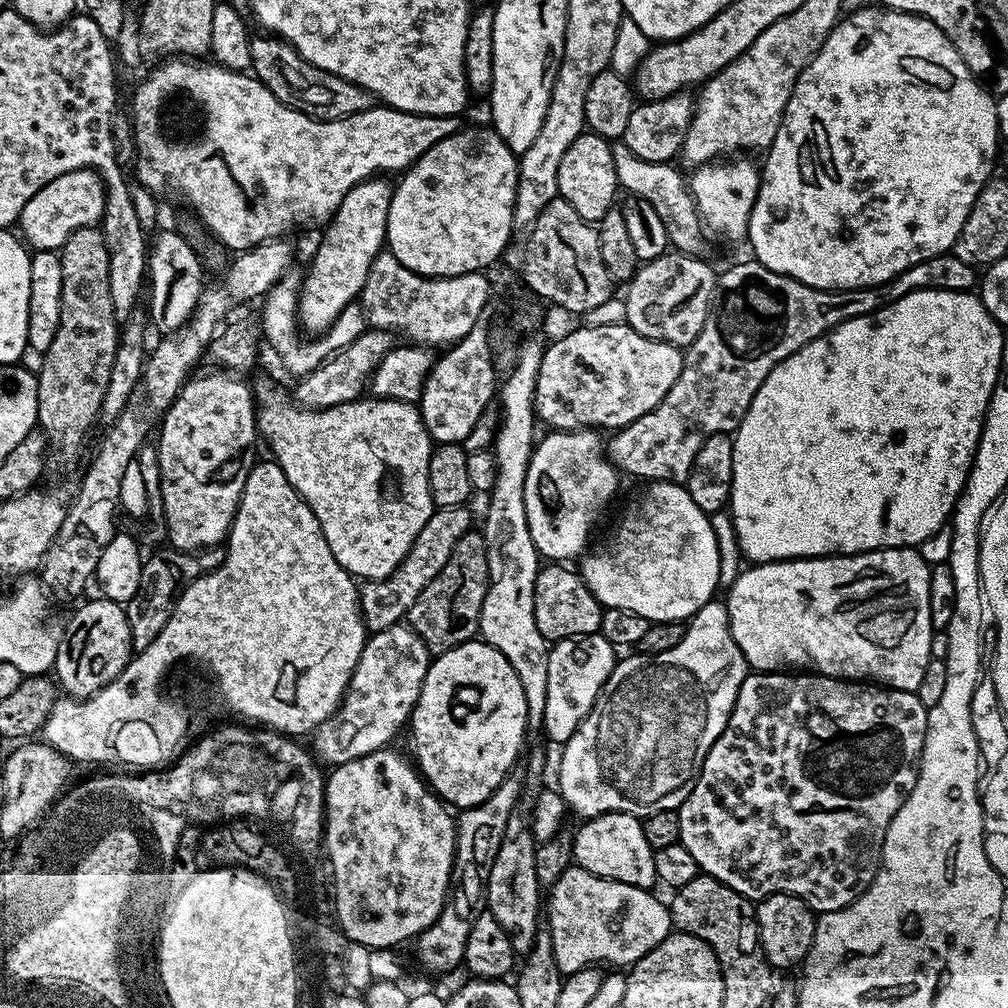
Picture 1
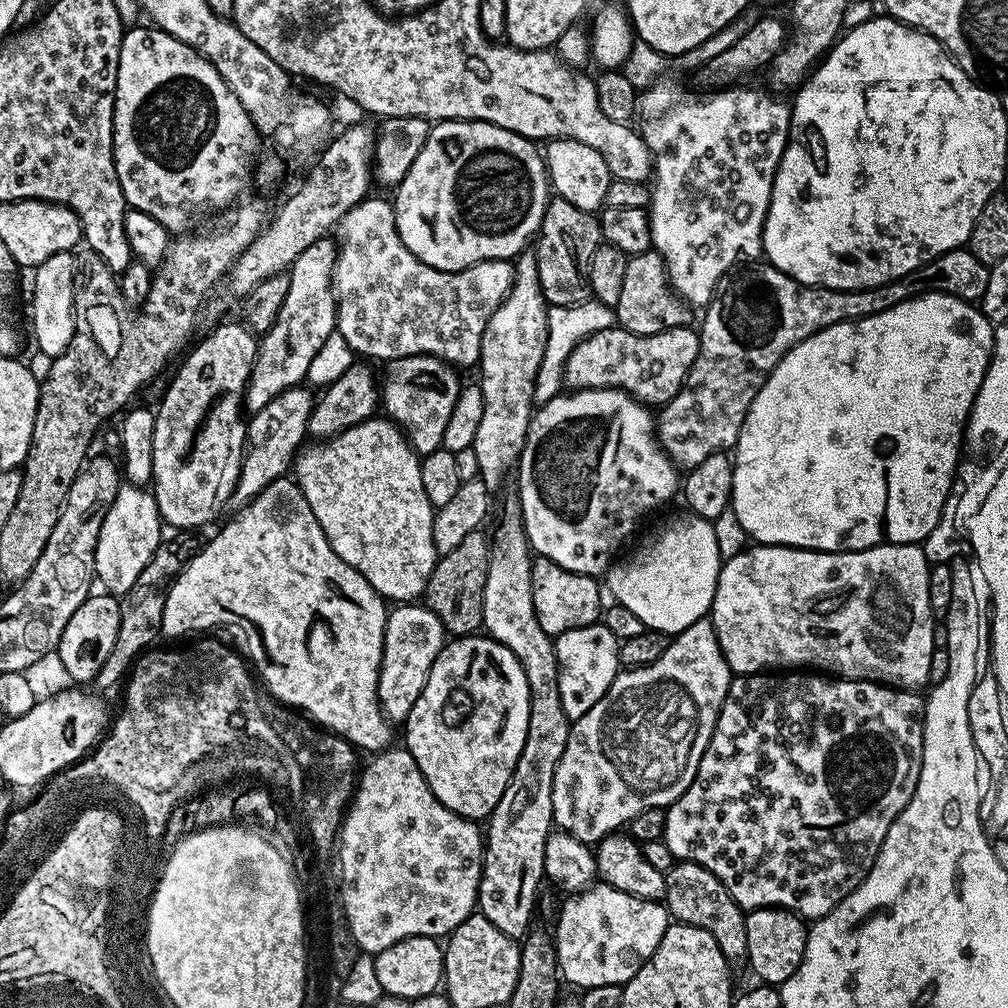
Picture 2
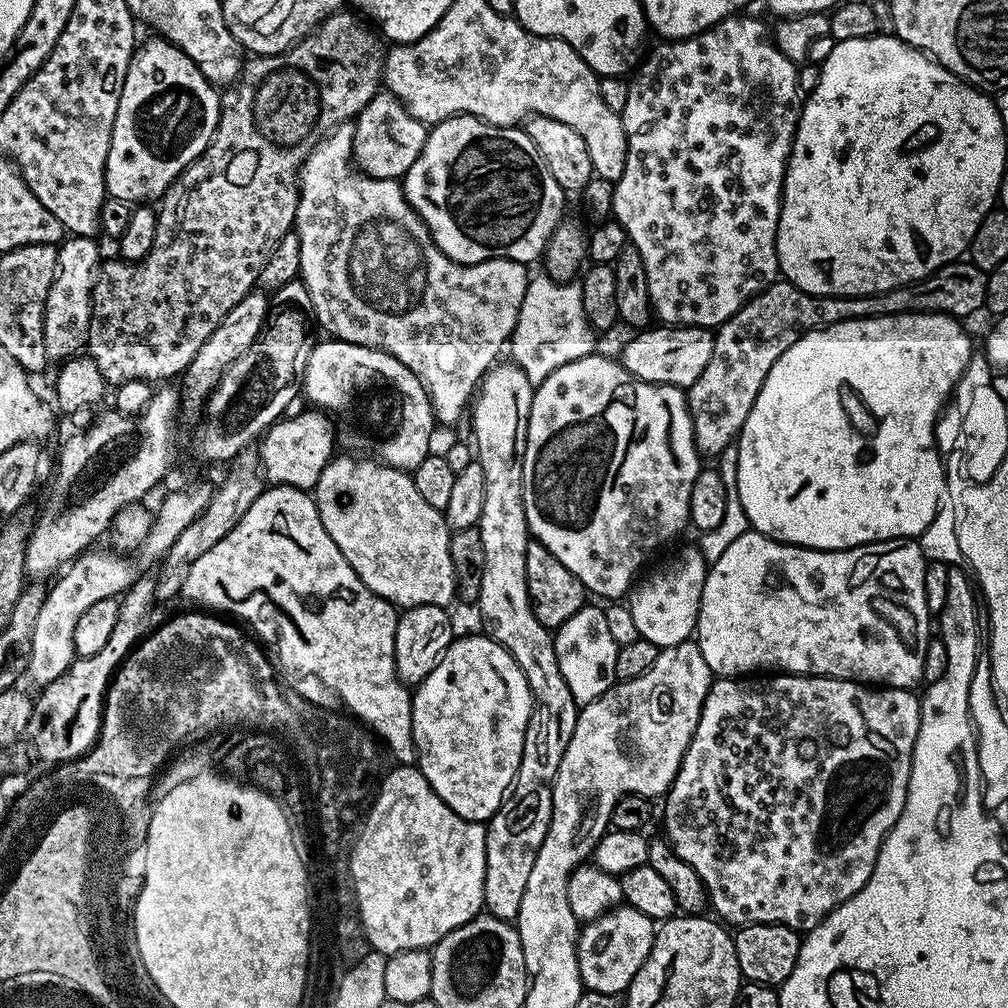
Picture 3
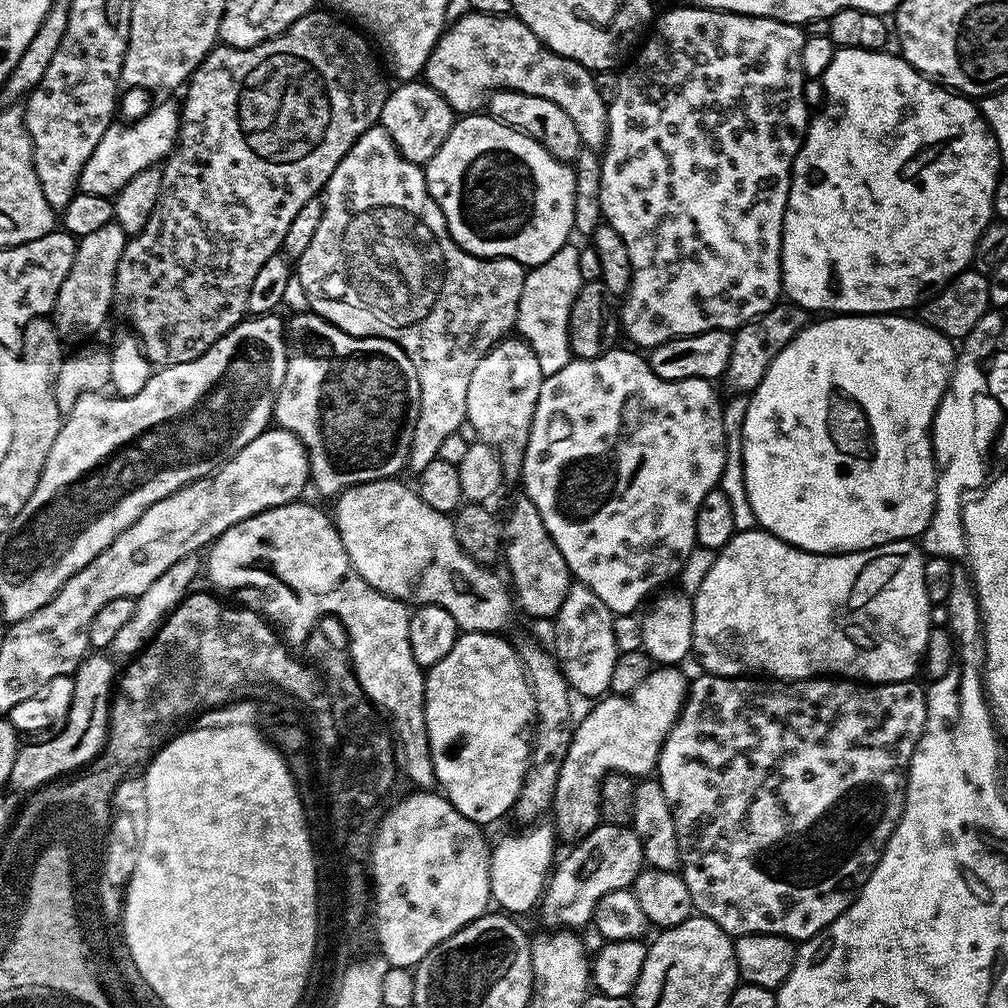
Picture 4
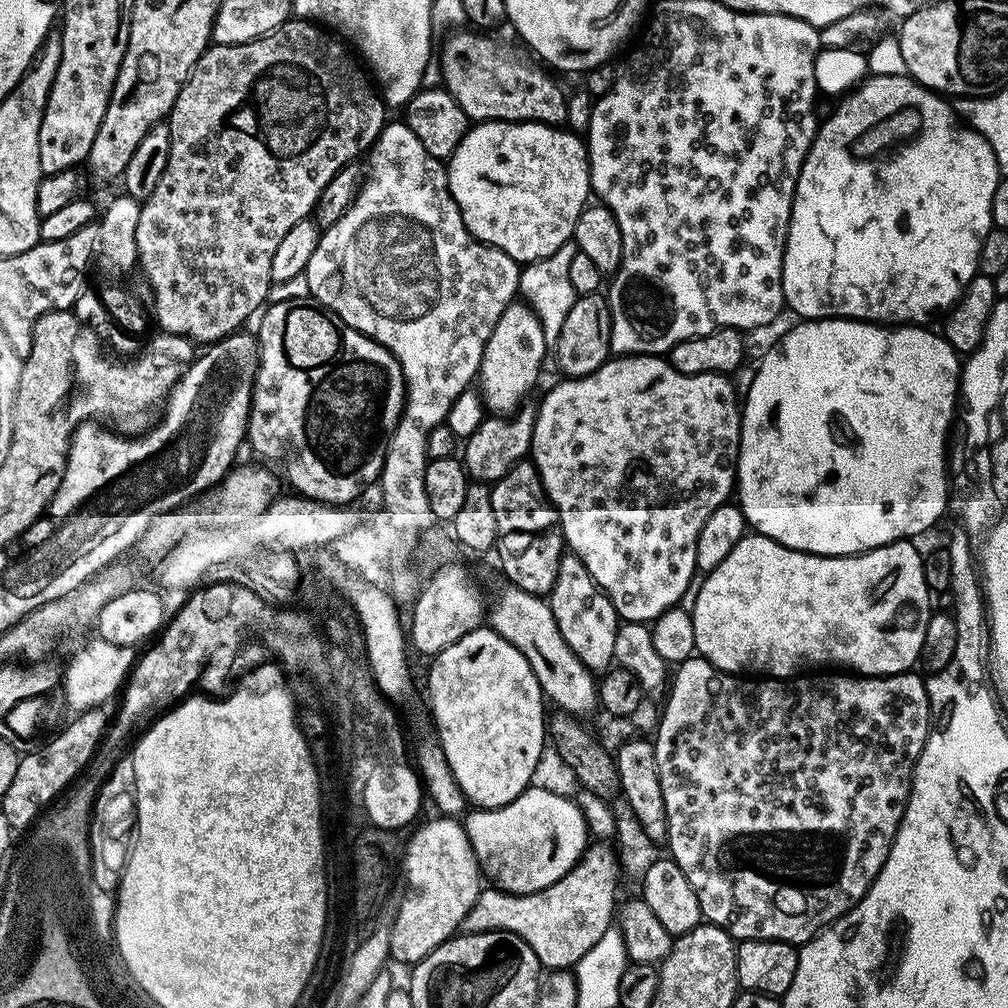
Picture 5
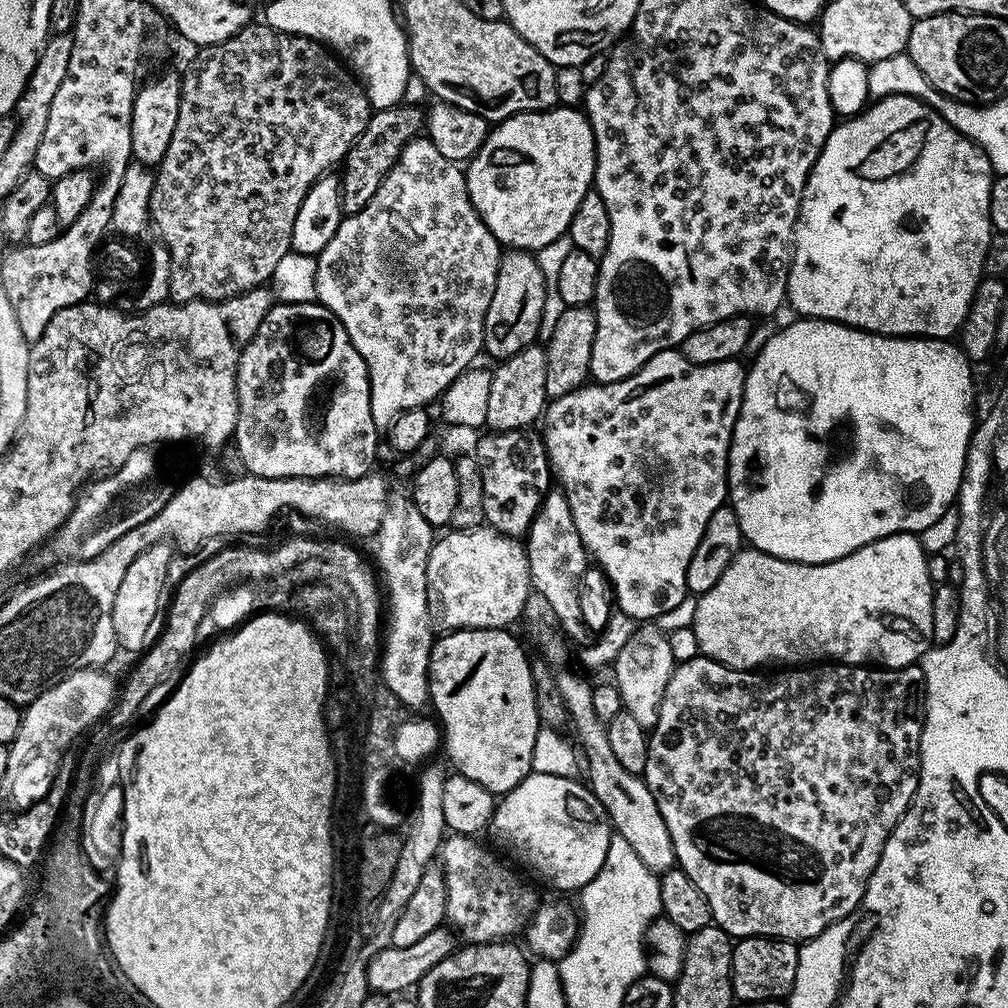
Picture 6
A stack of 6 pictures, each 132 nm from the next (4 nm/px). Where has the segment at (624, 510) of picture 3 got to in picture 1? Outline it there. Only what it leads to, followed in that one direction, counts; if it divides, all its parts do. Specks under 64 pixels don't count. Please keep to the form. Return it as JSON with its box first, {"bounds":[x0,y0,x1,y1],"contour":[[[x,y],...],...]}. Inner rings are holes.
{"bounds":[526,428,621,562],"contour":[[[577,428],[575,432],[552,430],[547,434],[533,447],[526,470],[526,522],[545,561],[572,562],[568,560],[575,561],[589,547],[592,527],[615,498],[621,477],[609,461],[606,440],[599,431]]]}

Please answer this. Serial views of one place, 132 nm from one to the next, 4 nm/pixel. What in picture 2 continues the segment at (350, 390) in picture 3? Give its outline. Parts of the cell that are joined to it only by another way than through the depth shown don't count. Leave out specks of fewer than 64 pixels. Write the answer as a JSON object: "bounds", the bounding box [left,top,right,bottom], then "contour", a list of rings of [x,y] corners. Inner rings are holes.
{"bounds":[382,356,460,457],"contour":[[[403,356],[397,360],[387,361],[388,368],[382,372],[382,408],[387,419],[391,420],[405,436],[409,444],[416,449],[421,457],[429,456],[445,443],[444,435],[448,432],[448,423],[456,412],[456,403],[460,400],[460,376],[451,364],[439,360],[436,356]]]}

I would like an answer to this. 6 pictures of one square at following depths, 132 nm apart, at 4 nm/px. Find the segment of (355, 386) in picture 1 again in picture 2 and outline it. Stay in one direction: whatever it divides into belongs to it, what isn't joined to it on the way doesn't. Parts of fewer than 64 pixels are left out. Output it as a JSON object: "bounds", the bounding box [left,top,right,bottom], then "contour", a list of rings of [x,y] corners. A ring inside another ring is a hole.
{"bounds":[230,386,314,509],"contour":[[[297,386],[282,390],[282,394],[270,398],[270,402],[266,402],[266,406],[262,406],[262,410],[251,413],[250,419],[247,421],[246,455],[230,501],[231,507],[234,506],[233,509],[243,508],[258,494],[262,494],[262,490],[266,490],[266,486],[270,486],[270,482],[289,475],[308,436],[308,419],[314,405],[314,392],[312,396],[311,390],[304,387]]]}

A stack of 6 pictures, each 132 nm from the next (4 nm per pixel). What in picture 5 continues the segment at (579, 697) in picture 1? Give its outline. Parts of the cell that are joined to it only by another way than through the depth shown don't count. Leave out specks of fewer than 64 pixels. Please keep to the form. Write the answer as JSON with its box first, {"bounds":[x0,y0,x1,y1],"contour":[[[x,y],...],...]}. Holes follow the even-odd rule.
{"bounds":[547,554,622,673],"contour":[[[564,554],[560,557],[557,578],[547,601],[558,622],[558,630],[562,630],[562,638],[566,638],[566,646],[570,646],[593,673],[603,673],[613,663],[615,634],[622,621],[610,598],[596,585],[596,579],[577,556]]]}

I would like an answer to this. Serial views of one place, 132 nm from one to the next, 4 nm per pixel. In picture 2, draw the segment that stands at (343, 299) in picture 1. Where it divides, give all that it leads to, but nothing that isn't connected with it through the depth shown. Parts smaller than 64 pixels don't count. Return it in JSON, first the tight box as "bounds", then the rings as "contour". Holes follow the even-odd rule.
{"bounds":[244,239,337,413],"contour":[[[331,239],[315,240],[309,248],[302,250],[298,258],[292,263],[288,272],[290,278],[290,294],[286,294],[286,302],[276,315],[274,326],[270,326],[268,332],[263,333],[258,344],[256,361],[252,367],[252,373],[248,379],[248,388],[244,392],[244,408],[249,413],[262,410],[270,398],[282,394],[282,390],[295,388],[301,383],[300,380],[312,368],[316,355],[324,348],[324,343],[336,332],[336,293],[332,286],[332,271],[336,265],[337,245]]]}

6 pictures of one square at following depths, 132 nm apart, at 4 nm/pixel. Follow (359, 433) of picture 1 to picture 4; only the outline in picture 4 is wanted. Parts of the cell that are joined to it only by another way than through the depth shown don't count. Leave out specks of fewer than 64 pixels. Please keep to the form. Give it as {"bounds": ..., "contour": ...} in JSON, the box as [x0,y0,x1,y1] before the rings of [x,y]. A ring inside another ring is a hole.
{"bounds":[335,478,514,633],"contour":[[[389,478],[355,484],[335,497],[336,533],[342,538],[342,546],[354,570],[358,570],[358,574],[367,584],[374,586],[374,590],[402,600],[409,606],[433,604],[444,608],[446,614],[454,618],[461,633],[503,633],[503,628],[512,620],[512,608],[514,612],[514,596],[509,585],[502,576],[500,581],[499,574],[492,572],[496,570],[489,570],[464,553],[454,534],[451,515],[426,506],[415,487],[411,483],[403,484],[402,481],[400,478]]]}

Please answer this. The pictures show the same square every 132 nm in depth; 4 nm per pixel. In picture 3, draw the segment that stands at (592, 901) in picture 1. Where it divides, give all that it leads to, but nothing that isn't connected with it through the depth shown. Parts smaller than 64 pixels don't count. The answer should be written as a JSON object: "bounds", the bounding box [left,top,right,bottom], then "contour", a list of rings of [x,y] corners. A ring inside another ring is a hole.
{"bounds":[576,906,657,996],"contour":[[[627,906],[612,908],[606,914],[587,921],[576,938],[576,957],[580,981],[585,989],[598,994],[620,996],[627,993],[632,979],[646,962],[656,937],[657,925],[642,910]]]}

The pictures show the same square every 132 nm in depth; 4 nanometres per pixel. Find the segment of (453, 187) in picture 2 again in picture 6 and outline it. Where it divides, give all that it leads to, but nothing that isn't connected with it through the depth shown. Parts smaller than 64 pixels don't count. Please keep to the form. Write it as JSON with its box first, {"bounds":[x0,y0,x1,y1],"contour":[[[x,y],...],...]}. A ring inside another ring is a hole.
{"bounds":[466,106,596,250],"contour":[[[553,106],[543,112],[523,112],[499,121],[466,164],[468,197],[482,222],[508,250],[539,250],[567,233],[578,202],[593,187],[596,143],[587,115],[579,107]]]}

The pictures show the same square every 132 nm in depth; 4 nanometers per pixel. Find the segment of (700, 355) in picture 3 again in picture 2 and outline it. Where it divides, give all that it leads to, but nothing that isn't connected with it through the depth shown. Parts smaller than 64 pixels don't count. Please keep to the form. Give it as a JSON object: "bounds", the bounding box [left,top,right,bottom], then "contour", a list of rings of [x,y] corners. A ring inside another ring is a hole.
{"bounds":[563,326,699,406],"contour":[[[613,326],[602,330],[598,334],[590,334],[590,338],[578,342],[578,346],[574,346],[574,350],[570,350],[570,358],[566,358],[566,366],[564,367],[563,383],[572,390],[581,388],[621,388],[645,406],[653,406],[652,404],[663,406],[667,404],[670,398],[674,398],[674,394],[678,394],[678,390],[684,384],[690,366],[698,354],[699,345],[699,331],[692,326],[666,330],[649,336],[639,336],[626,331],[625,328]]]}

